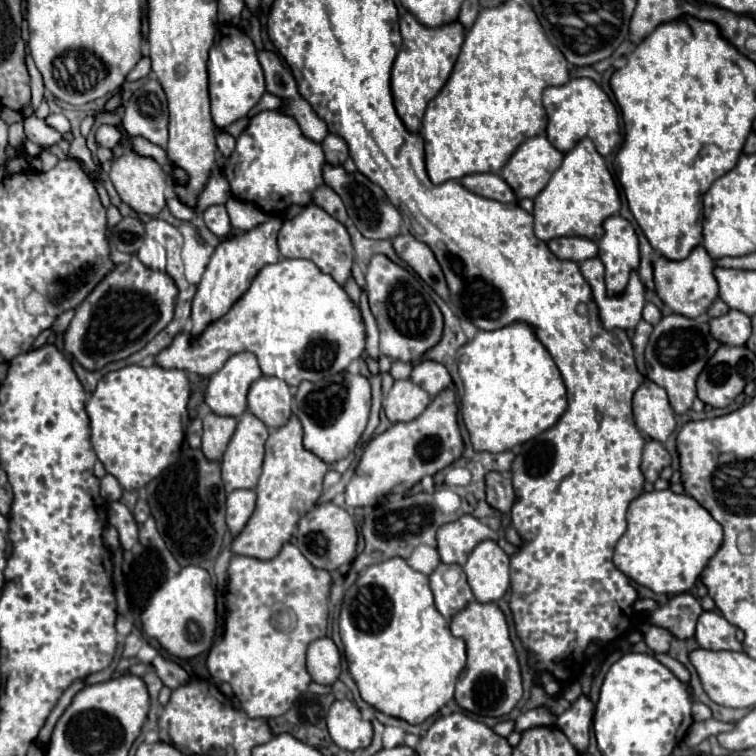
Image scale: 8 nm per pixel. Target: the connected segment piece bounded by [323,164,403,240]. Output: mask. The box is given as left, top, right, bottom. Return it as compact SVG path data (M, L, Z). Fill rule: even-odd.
M325 164L323 168L323 178L325 182L341 196L345 208L347 208L347 214L349 218L353 220L353 224L357 226L357 230L365 236L365 238L371 238L371 240L393 240L401 234L401 224L403 224L403 218L401 214L395 210L395 206L387 200L385 192L369 182L361 172L355 172L355 174L347 174L343 170L343 166L329 166Z

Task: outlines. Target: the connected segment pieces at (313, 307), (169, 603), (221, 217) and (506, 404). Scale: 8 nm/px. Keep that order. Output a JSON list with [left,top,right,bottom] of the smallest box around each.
[[155,258,365,386],[141,566,217,660],[203,206,231,238],[459,322,567,452]]

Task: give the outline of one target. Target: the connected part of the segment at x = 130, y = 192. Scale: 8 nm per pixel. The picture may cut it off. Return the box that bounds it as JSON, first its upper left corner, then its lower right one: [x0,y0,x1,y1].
[109,152,167,216]

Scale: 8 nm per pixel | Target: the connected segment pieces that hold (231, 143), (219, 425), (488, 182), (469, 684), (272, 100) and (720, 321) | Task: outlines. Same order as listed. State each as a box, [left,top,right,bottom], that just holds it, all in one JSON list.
[[215,130,235,156],[201,414,235,462],[461,174,515,202],[451,602,523,716],[249,92,283,116],[709,310,751,346]]

